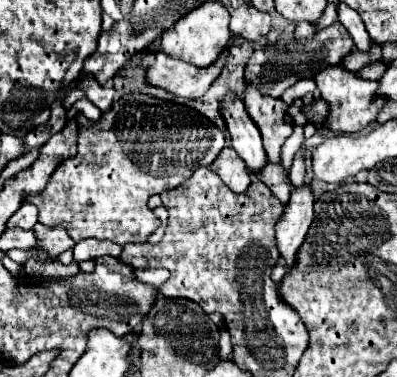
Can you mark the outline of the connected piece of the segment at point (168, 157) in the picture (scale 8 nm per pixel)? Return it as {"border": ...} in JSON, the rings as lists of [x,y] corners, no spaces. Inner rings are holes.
{"border":[[[122,99],[112,107],[112,111],[104,113],[98,123],[92,123],[88,119],[84,121],[82,117],[78,117],[78,119],[80,119],[80,127],[82,127],[82,135],[78,139],[78,155],[72,159],[66,159],[66,163],[62,163],[52,173],[48,187],[40,195],[30,195],[26,199],[26,203],[32,203],[38,207],[38,211],[40,211],[38,221],[42,225],[64,227],[74,241],[92,237],[92,239],[100,239],[100,241],[112,241],[122,247],[126,243],[146,243],[148,237],[160,227],[160,219],[148,207],[148,199],[166,189],[178,187],[198,167],[208,167],[226,145],[224,133],[208,121],[206,121],[206,125],[196,123],[196,125],[174,127],[174,123],[170,123],[172,117],[168,117],[164,113],[162,103],[158,103],[158,105],[128,103],[126,105],[126,101]],[[134,109],[144,109],[148,113],[158,111],[160,113],[158,117],[164,115],[168,125],[162,129],[154,127],[146,133],[146,131],[142,131],[142,127],[134,127],[134,121],[136,121]]]}

